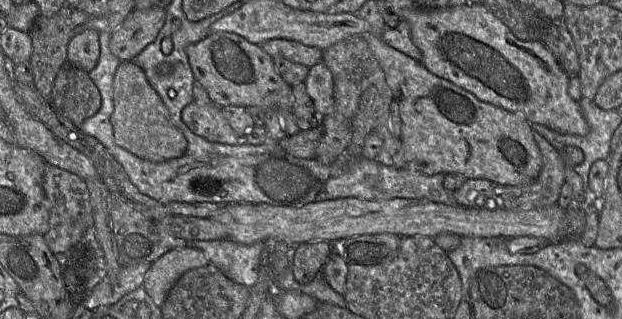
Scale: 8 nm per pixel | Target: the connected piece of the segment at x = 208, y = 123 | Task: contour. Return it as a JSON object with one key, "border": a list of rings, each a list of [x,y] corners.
{"border":[[[192,102],[183,108],[181,117],[193,133],[208,141],[229,145],[243,141],[230,126],[222,107],[215,103],[200,105]]]}

